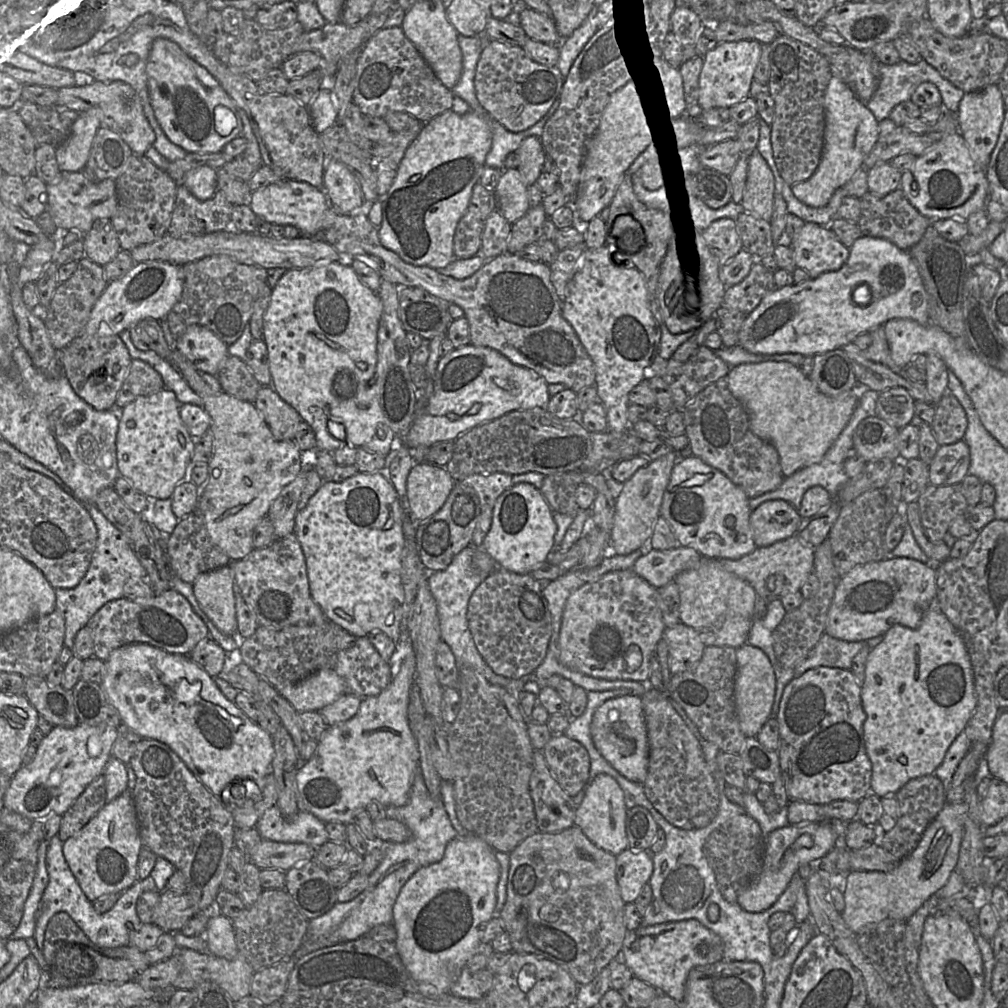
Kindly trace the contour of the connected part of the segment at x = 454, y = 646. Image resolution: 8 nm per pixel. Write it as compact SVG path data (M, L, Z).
M468 546L453 558L452 562L445 570L428 573L429 589L437 604L441 640L450 647L455 656L456 665L458 667L458 678L460 668L472 668L483 675L490 683L499 685L510 694L517 696L517 694L523 690L526 681L530 677L510 679L494 673L480 655L469 628L467 620L469 600L475 589L485 579L484 576L480 576L472 567L472 559L475 551L476 547Z

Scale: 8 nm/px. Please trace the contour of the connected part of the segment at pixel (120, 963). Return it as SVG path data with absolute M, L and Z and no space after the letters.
M66 912L53 915L45 929L42 954L46 962L48 986L73 988L94 983L124 983L136 980L149 962L144 952L126 945L100 948L94 945Z

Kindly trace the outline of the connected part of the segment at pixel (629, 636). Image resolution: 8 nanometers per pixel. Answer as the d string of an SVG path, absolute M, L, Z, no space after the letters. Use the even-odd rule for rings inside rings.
M632 569L611 571L595 582L584 584L567 599L558 641L559 661L573 671L594 678L647 683L651 655L665 629L663 601L658 589Z

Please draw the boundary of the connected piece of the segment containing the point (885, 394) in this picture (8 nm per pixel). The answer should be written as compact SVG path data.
M903 387L887 389L879 393L876 416L901 429L908 425L915 415L915 402Z

